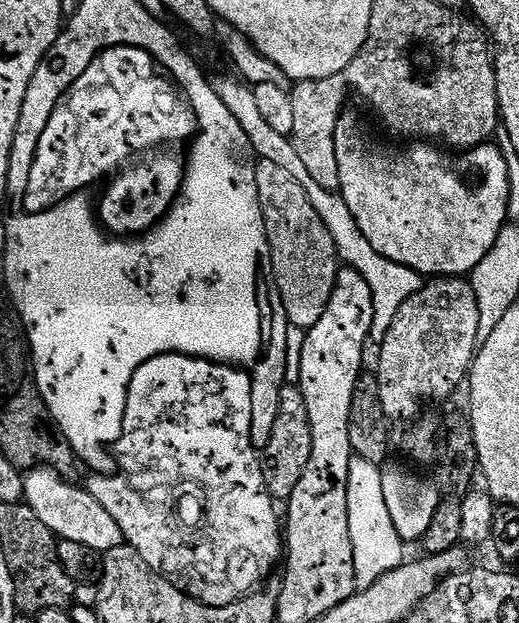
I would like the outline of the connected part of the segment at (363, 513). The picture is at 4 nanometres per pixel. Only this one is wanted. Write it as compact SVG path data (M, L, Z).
M352 458L348 478L348 516L350 541L354 545L354 577L357 591L370 589L378 577L398 569L406 562L406 544L394 529L390 509L386 509L386 496L382 494L382 473L377 464L365 459Z

